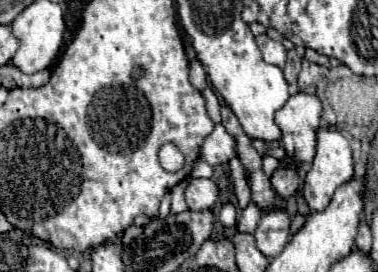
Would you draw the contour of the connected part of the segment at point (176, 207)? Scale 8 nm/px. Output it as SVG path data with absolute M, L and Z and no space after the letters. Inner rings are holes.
M191 177L183 179L179 185L175 185L171 189L171 213L183 213L187 211L187 205L185 205L185 187L189 185Z

